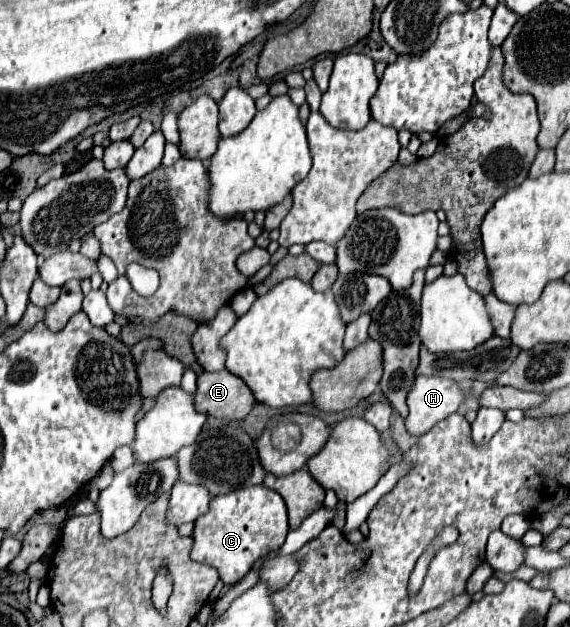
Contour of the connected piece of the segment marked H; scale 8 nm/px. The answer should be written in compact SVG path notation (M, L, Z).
M418 376L408 396L406 428L410 434L424 434L446 416L458 412L464 404L466 392L456 380L440 376Z

